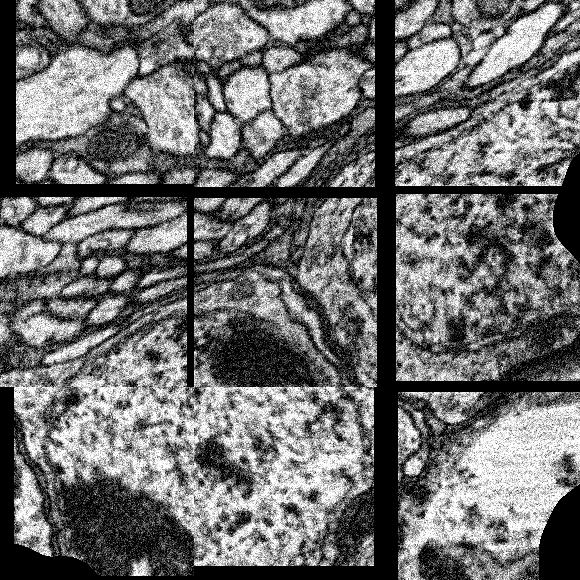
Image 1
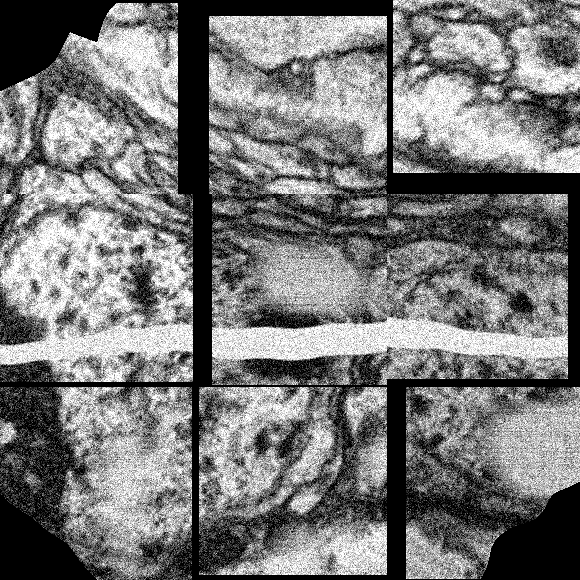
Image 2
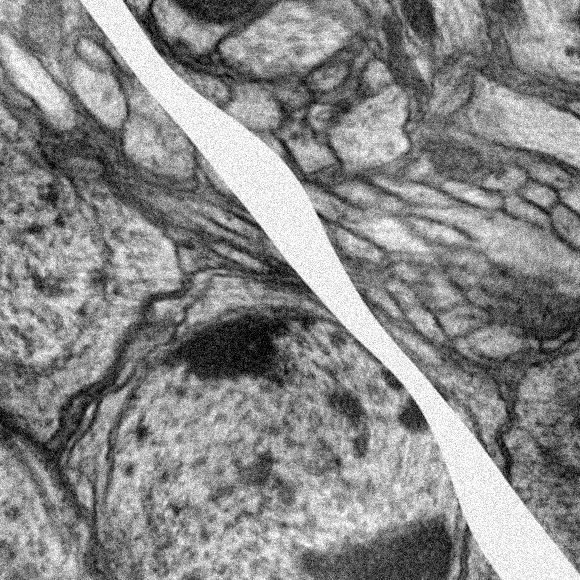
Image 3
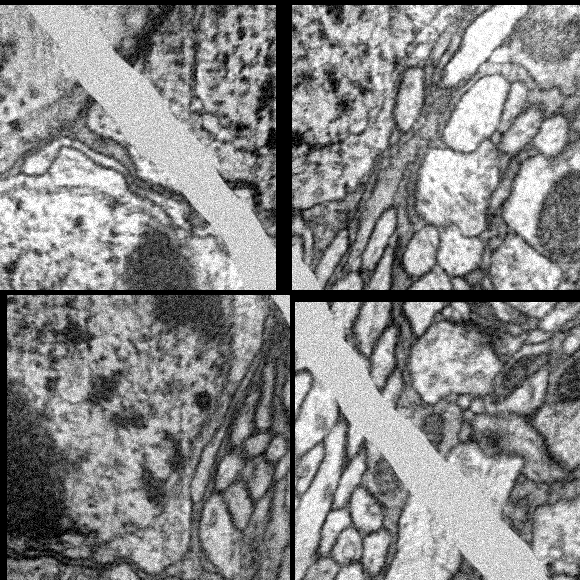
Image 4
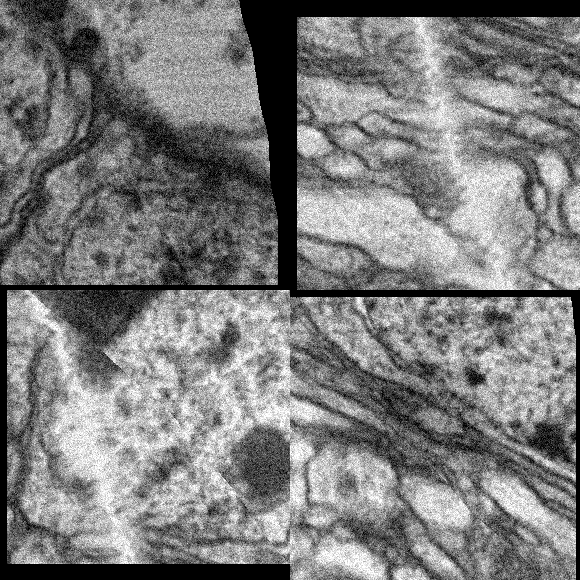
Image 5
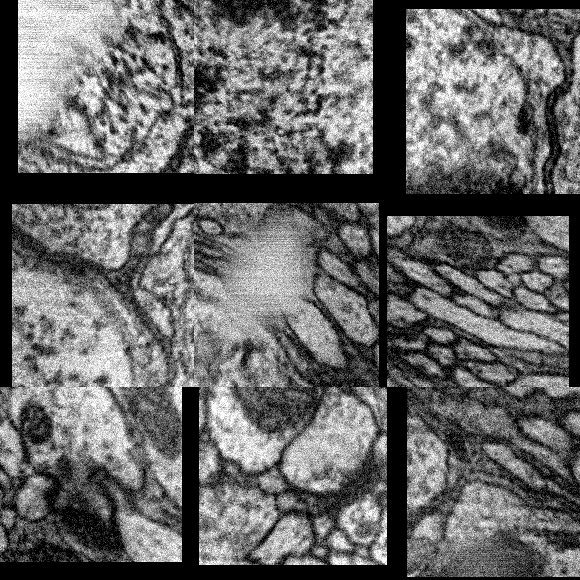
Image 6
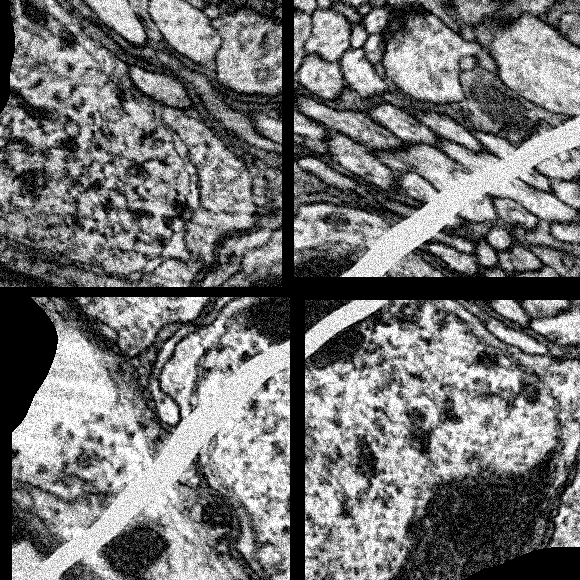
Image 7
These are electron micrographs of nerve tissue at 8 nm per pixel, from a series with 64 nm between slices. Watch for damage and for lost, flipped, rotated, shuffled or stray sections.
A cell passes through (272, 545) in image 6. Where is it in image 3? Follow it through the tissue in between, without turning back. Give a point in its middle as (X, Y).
(256, 111)

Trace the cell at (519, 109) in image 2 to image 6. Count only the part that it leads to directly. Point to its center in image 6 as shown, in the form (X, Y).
(233, 523)

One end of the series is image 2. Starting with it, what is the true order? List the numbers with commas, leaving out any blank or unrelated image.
2, 5, 1, 7, 4, 3, 6

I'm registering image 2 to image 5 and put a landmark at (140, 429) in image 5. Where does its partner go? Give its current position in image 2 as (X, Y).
(95, 302)

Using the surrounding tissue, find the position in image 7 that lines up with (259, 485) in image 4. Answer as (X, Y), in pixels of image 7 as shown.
(534, 268)

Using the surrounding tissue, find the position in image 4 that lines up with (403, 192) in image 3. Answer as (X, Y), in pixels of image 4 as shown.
(348, 438)

